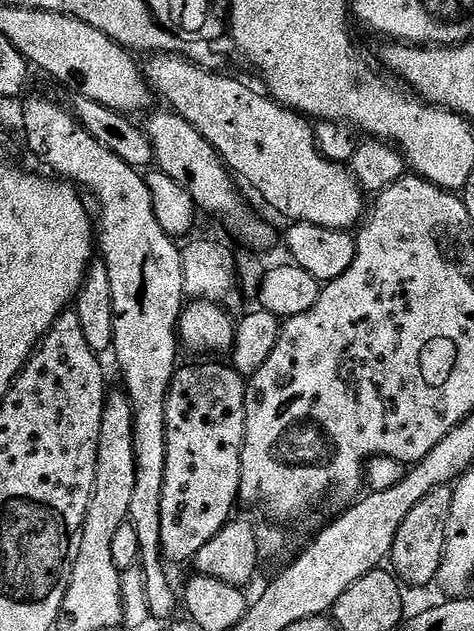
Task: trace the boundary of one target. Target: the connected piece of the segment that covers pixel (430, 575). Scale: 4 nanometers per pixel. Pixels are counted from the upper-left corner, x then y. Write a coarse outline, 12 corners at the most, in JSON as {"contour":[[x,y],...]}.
{"contour":[[452,485],[434,487],[398,527],[390,565],[405,586],[442,567]]}

